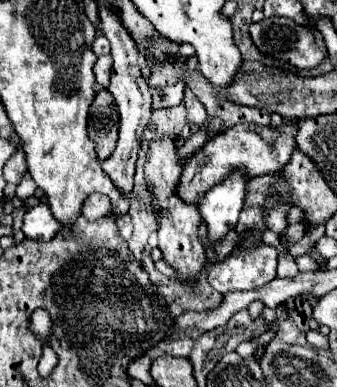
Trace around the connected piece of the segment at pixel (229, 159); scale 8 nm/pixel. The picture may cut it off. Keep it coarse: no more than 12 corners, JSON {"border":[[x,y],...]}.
{"border":[[296,120],[236,124],[186,162],[178,196],[196,204],[236,168],[274,174]]}

